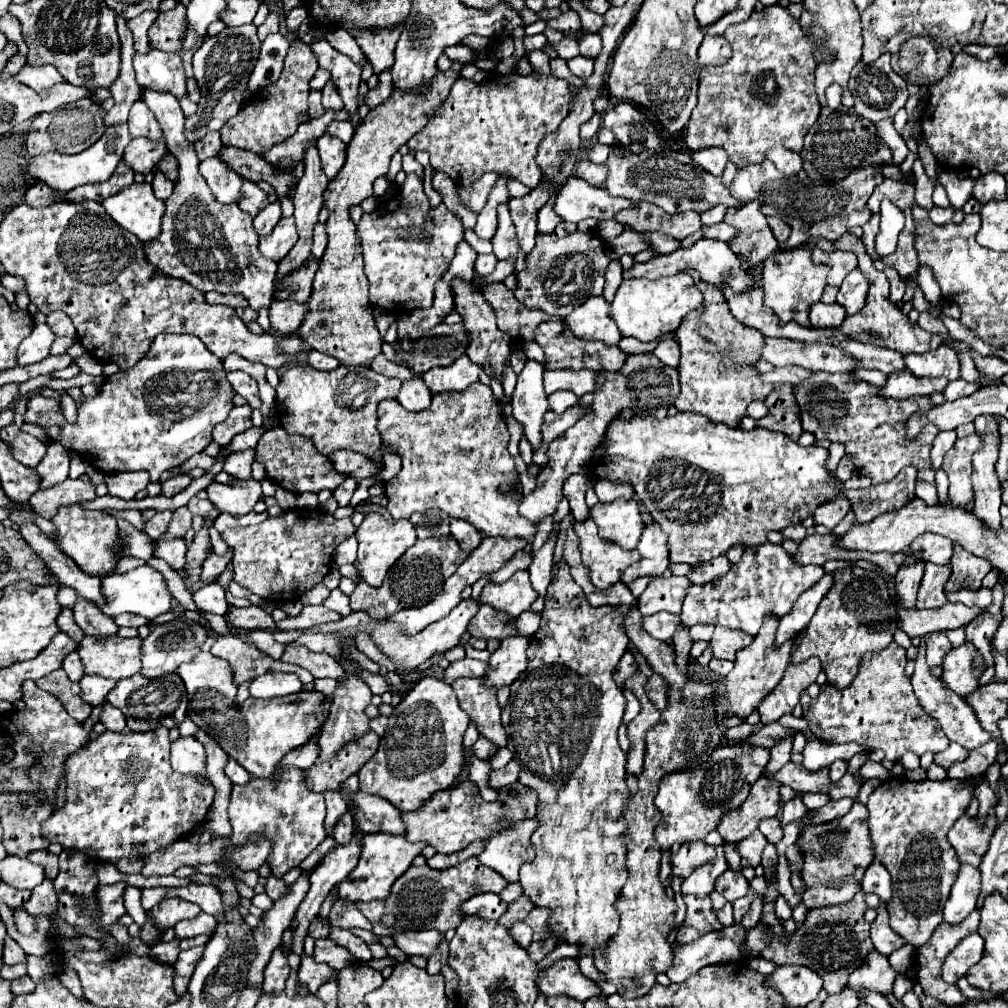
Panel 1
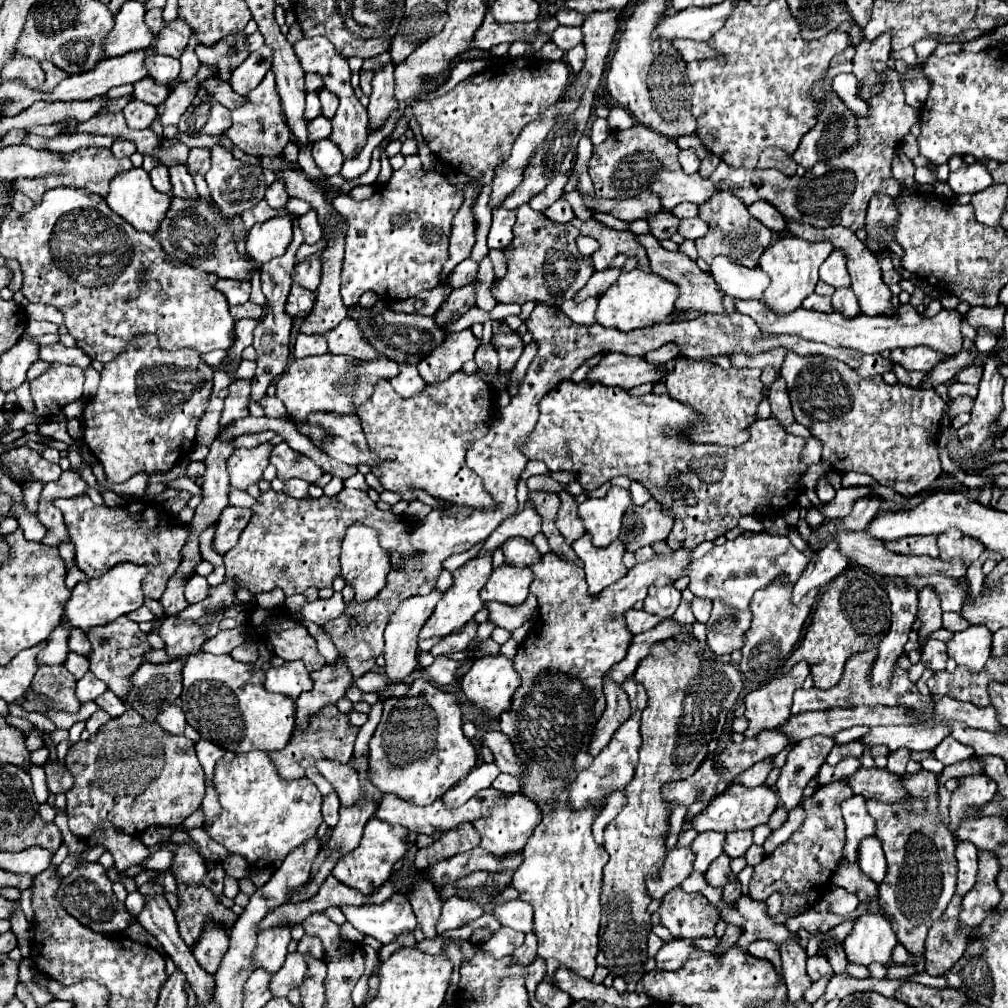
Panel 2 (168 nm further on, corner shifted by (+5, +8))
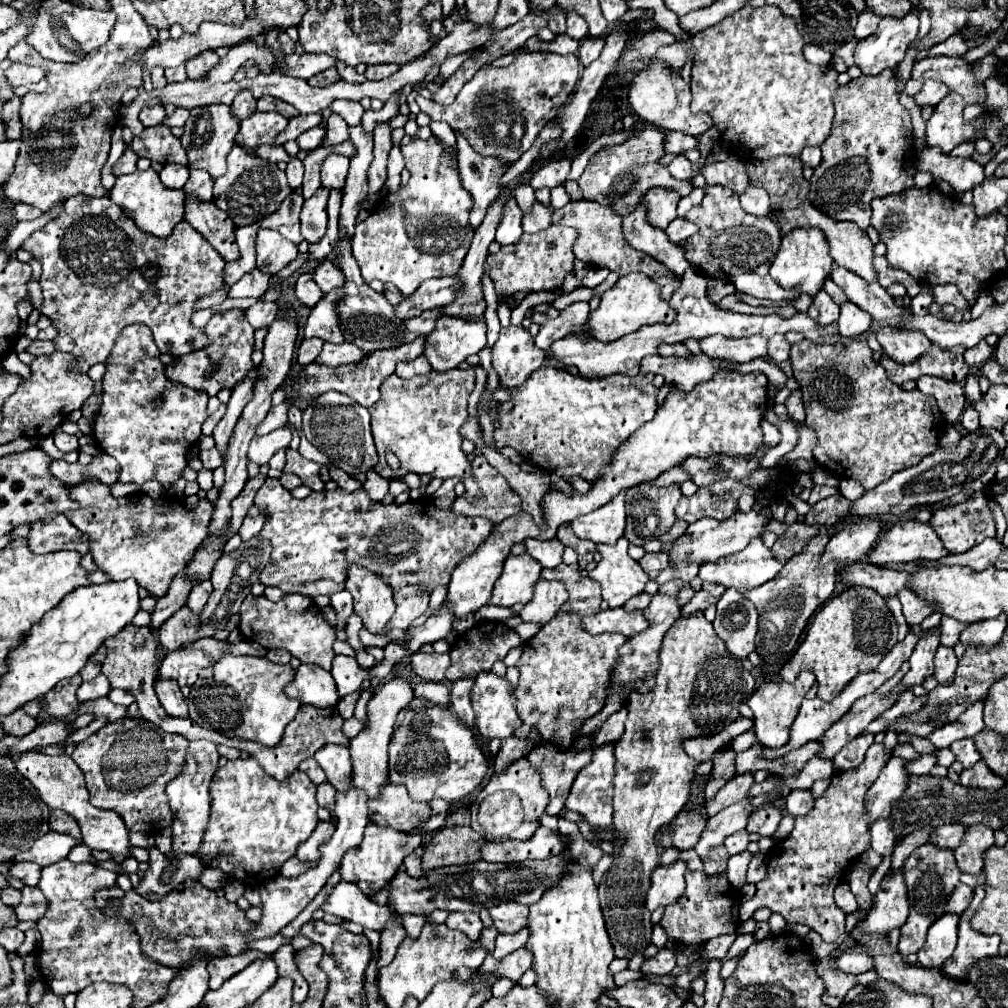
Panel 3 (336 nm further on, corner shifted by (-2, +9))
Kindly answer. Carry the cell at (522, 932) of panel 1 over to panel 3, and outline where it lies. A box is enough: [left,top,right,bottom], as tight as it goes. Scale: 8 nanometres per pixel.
[479,948,533,984]

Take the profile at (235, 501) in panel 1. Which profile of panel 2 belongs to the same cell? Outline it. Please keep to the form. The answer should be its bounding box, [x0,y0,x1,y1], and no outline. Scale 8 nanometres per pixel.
[228,443,270,491]

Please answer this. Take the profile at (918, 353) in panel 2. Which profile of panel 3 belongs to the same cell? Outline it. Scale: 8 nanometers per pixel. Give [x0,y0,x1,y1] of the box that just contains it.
[877,326,931,364]

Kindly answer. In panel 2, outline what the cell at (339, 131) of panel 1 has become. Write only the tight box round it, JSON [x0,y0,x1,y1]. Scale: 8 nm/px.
[308,115,332,143]

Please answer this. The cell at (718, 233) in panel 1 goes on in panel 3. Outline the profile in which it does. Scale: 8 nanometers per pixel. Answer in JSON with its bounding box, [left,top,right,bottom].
[665,218,699,244]

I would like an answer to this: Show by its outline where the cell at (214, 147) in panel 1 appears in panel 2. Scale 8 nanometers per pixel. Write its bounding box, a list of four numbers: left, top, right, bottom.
[188,147,210,173]

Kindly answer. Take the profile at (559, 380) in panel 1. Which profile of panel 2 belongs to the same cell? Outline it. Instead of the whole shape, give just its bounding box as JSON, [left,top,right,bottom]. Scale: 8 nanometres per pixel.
[588,353,664,387]

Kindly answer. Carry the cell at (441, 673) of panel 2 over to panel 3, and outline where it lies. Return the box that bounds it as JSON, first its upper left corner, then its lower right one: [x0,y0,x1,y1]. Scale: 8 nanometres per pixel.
[411,652,451,682]

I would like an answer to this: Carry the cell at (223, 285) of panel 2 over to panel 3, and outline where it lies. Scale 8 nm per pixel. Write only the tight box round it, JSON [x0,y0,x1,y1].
[229,268,271,298]

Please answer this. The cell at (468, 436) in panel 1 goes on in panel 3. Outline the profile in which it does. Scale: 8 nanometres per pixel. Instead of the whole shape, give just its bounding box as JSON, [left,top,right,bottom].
[369,368,475,478]

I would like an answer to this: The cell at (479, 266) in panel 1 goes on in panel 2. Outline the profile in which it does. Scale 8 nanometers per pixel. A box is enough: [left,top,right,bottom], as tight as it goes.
[450,259,478,289]

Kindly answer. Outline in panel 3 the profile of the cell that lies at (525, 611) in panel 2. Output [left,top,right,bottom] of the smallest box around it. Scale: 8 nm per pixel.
[519,578,567,624]

